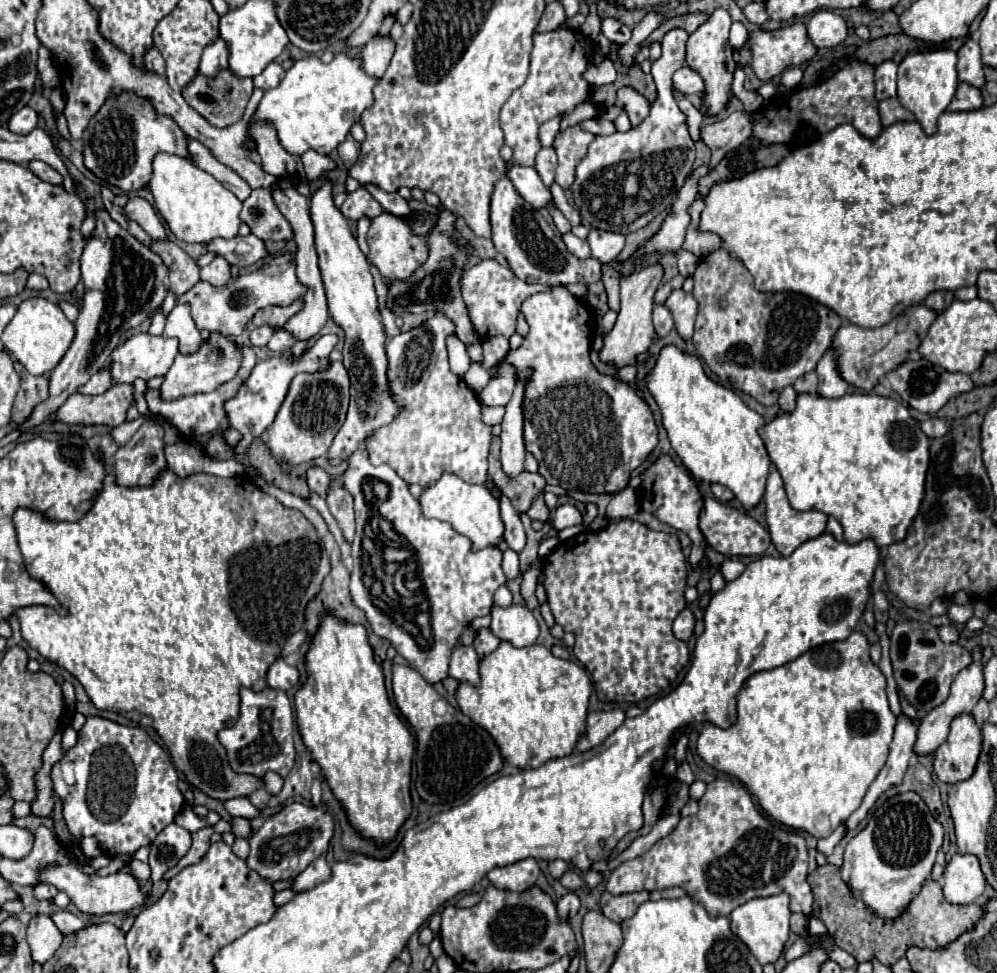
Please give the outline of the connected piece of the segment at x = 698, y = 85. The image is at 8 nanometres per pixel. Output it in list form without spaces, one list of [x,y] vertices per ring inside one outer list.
[[[683,66],[673,74],[673,90],[681,92],[685,96],[687,94],[699,94],[699,92],[703,92],[703,80],[689,66]]]

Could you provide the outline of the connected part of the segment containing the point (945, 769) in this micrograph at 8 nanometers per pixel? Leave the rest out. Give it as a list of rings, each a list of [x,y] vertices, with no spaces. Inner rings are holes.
[[[961,714],[953,720],[947,740],[935,752],[935,774],[945,784],[957,784],[975,772],[981,752],[981,730],[973,716]]]

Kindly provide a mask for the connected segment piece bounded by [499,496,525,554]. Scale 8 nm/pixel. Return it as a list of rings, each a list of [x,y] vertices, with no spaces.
[[[501,496],[501,518],[505,522],[505,542],[507,546],[513,550],[513,552],[521,552],[525,548],[525,530],[523,530],[523,524],[519,520],[519,514],[513,510],[511,502]]]

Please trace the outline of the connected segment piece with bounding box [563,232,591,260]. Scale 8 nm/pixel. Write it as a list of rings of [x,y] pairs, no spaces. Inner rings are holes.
[[[569,232],[569,234],[565,234],[565,236],[563,236],[563,242],[565,242],[567,250],[569,250],[573,256],[577,256],[579,260],[585,260],[585,258],[589,258],[589,256],[591,256],[587,240],[581,240],[581,238],[577,238],[577,236],[573,236],[573,234]]]

